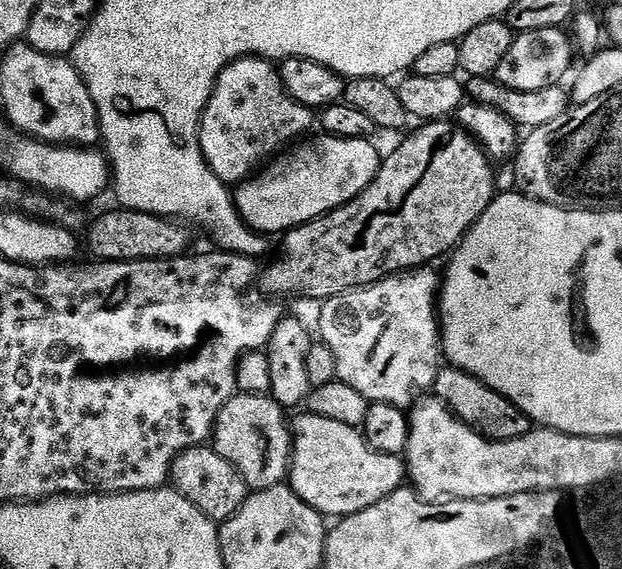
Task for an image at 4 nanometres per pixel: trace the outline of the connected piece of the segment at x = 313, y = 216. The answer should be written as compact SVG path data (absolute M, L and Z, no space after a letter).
M327 134L321 135L321 137L321 140L316 140L313 144L301 143L291 150L285 151L279 159L269 163L263 171L243 181L235 189L236 209L239 210L244 223L253 232L287 234L299 224L311 224L312 221L327 216L336 208L343 208L345 204L356 199L361 192L371 186L372 179L379 172L382 163L382 156L376 153L376 148L371 144L373 142L371 139L347 140L341 136Z

